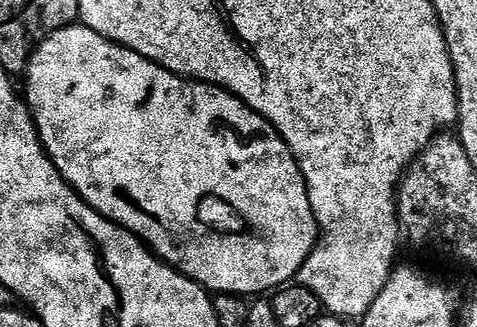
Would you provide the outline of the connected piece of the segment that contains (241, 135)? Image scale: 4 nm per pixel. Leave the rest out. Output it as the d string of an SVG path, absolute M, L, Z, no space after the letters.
M83 25L63 27L48 38L41 39L39 47L32 52L28 61L27 79L28 84L22 87L23 98L32 114L36 132L40 134L40 143L60 176L80 195L82 201L86 201L86 205L90 205L111 223L116 223L125 231L138 236L141 243L163 263L168 263L185 278L192 279L197 286L217 296L260 297L291 284L299 276L302 265L311 257L318 242L318 228L306 181L284 138L238 97L234 97L226 89L215 87L213 83L199 83L196 79L183 79L180 75L170 73L162 65L122 45L112 43L106 37L94 33L94 29Z

